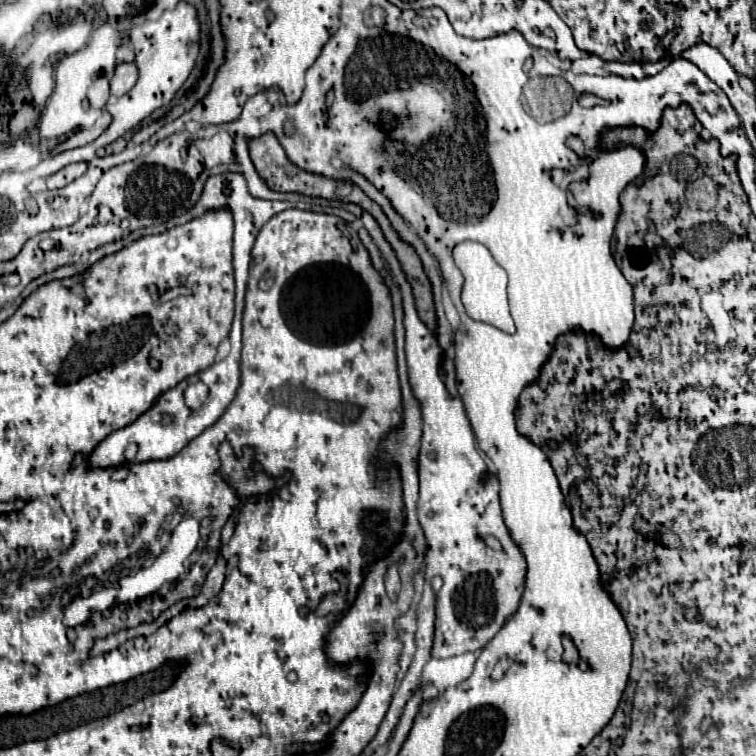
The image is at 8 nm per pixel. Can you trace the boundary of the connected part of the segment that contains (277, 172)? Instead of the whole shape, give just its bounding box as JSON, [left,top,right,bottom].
[250,132,346,200]

